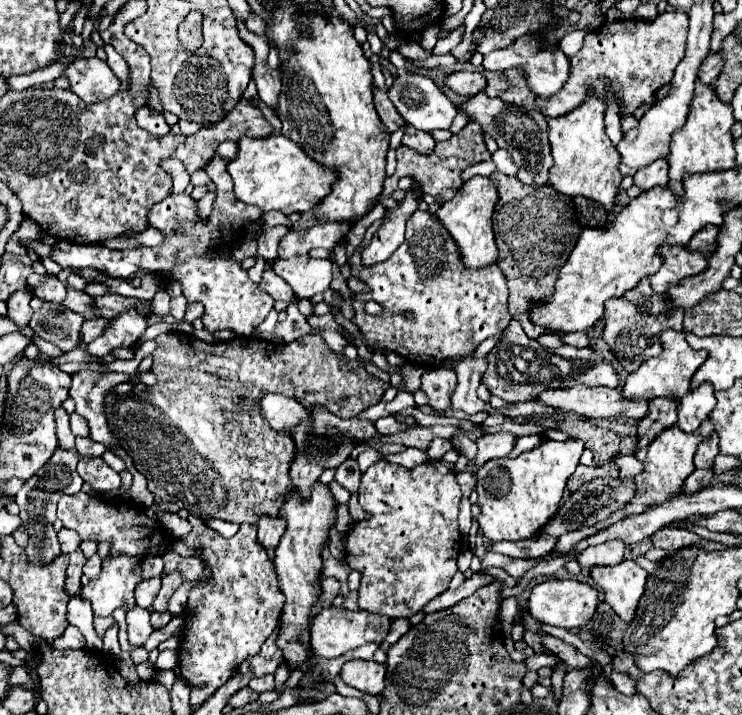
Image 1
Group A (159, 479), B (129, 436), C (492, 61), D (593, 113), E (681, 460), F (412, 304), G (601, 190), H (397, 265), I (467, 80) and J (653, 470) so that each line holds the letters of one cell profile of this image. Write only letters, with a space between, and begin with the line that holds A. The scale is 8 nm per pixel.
A B
C
D G
E J
F H
I

